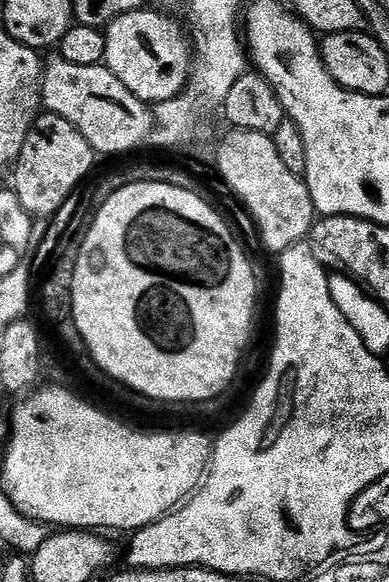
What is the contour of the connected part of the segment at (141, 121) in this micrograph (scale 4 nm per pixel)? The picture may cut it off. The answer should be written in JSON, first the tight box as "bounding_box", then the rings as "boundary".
{"bounding_box":[41,54,155,156],"boundary":[[[60,54],[53,56],[44,61],[45,72],[41,75],[41,103],[44,111],[59,114],[59,118],[67,118],[67,122],[71,122],[71,126],[75,126],[79,130],[79,134],[83,134],[83,138],[87,138],[87,142],[91,142],[94,153],[105,156],[117,156],[120,152],[133,152],[140,146],[144,140],[148,141],[155,131],[155,116],[152,111],[140,100],[135,98],[135,94],[131,94],[131,90],[127,90],[127,86],[123,86],[123,82],[119,82],[119,78],[115,78],[115,74],[111,74],[111,70],[104,64],[96,64],[95,66],[75,66],[72,62],[67,62]]]}

